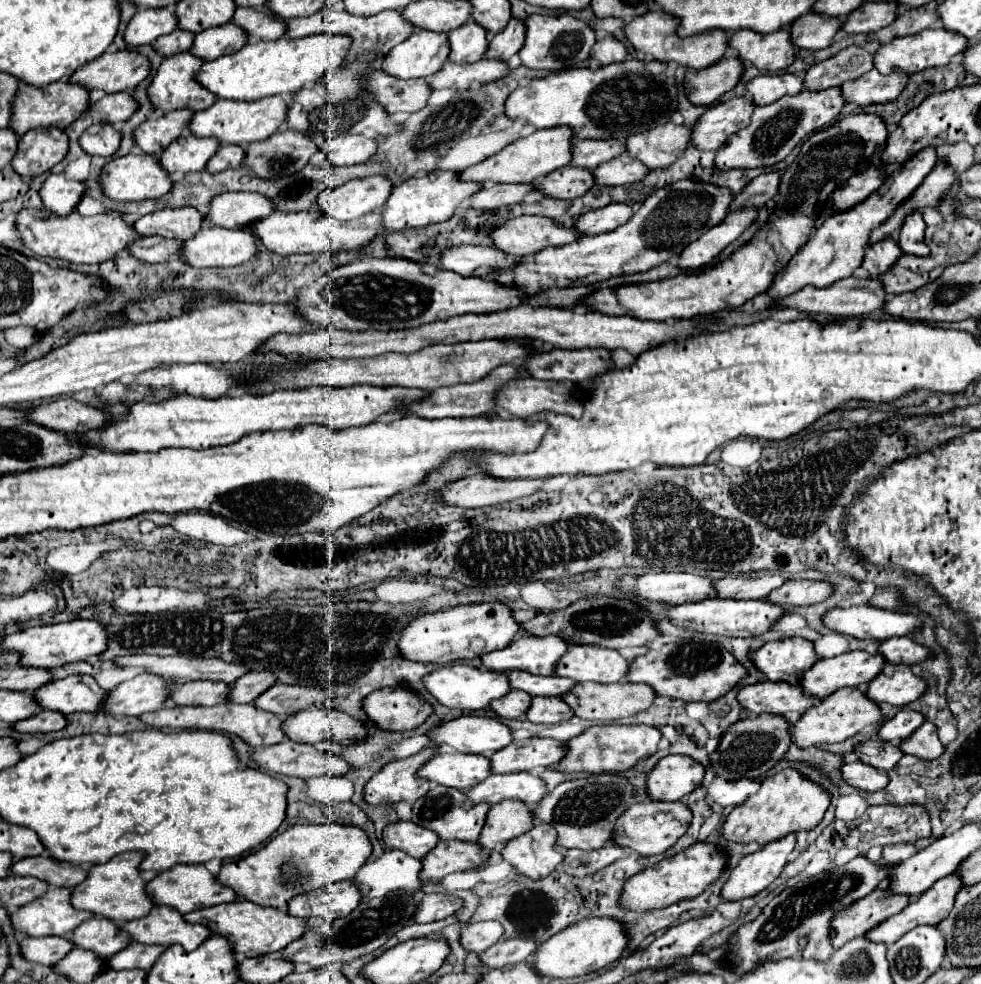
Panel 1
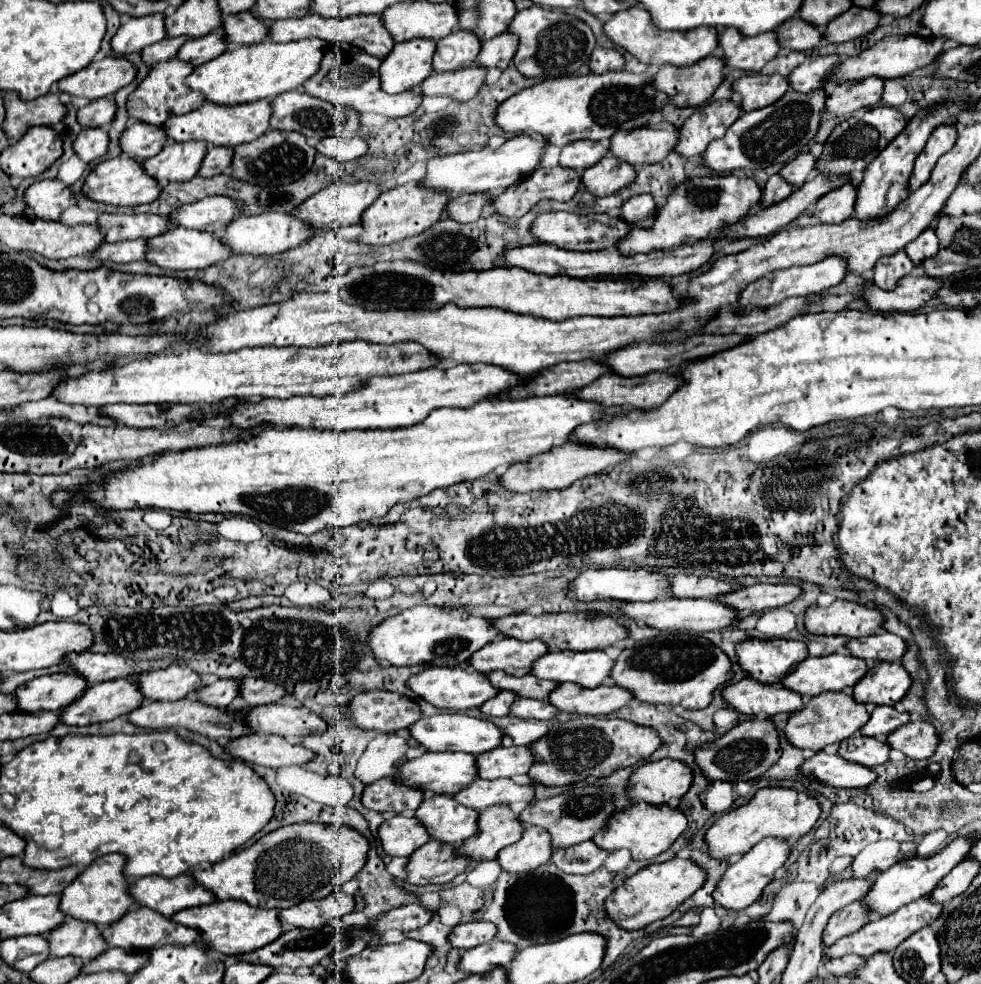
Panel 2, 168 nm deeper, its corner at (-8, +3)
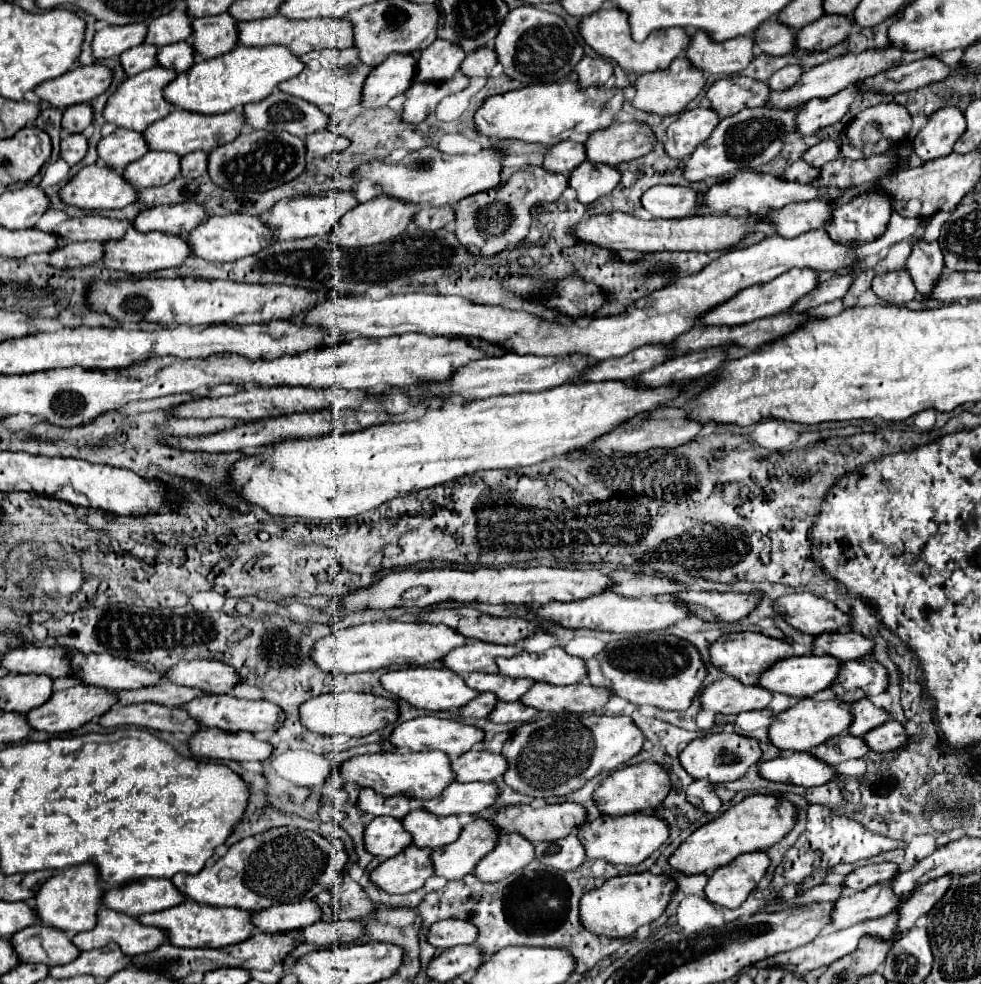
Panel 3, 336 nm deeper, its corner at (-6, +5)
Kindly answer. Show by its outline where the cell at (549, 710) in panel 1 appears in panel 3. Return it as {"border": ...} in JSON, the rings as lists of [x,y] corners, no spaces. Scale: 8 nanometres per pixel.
{"border":[[[498,701],[498,705],[488,715],[488,719],[492,723],[526,723],[536,715],[538,715],[538,711],[534,711],[532,707],[522,705],[520,701],[514,701],[514,703]]]}

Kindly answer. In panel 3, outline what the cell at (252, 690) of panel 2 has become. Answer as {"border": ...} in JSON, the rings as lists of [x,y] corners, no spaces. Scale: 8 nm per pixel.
{"border":[[[180,661],[164,673],[164,679],[204,693],[228,693],[240,683],[238,673],[220,661]]]}

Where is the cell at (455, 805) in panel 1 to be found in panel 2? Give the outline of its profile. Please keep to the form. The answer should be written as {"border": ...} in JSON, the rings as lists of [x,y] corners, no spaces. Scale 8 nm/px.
{"border":[[[452,795],[424,799],[416,817],[434,839],[450,845],[462,845],[478,829],[478,811],[460,805]]]}

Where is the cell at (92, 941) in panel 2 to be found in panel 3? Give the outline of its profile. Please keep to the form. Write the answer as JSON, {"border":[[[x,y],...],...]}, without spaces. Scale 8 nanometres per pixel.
{"border":[[[42,923],[14,933],[10,943],[20,963],[42,963],[54,967],[70,963],[70,959],[76,959],[80,953],[74,951],[74,943],[70,943],[68,935],[62,935],[62,931],[50,931],[50,927],[42,927]]]}

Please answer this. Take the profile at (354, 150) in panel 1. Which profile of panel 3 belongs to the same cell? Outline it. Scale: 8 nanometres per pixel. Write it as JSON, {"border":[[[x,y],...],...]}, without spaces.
{"border":[[[316,131],[304,139],[308,157],[328,157],[332,153],[344,151],[350,141],[334,131]]]}

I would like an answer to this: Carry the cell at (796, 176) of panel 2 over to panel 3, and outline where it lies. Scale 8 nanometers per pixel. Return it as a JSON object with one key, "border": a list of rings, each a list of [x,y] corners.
{"border":[[[820,141],[818,145],[814,145],[812,149],[808,149],[802,159],[806,163],[810,163],[812,167],[822,167],[824,163],[836,159],[840,153],[840,143],[838,141]]]}

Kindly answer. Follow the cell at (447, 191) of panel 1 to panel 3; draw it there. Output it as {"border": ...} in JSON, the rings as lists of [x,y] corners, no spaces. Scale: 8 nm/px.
{"border":[[[382,197],[370,199],[366,203],[356,205],[354,209],[350,209],[342,217],[338,227],[334,227],[334,231],[330,233],[328,239],[336,247],[366,247],[366,245],[384,243],[384,241],[388,241],[388,239],[406,231],[408,223],[412,221],[410,215],[414,215],[416,209],[418,207],[410,207],[410,203],[404,205],[404,203],[398,203],[398,201],[392,201],[392,199],[382,199]]]}

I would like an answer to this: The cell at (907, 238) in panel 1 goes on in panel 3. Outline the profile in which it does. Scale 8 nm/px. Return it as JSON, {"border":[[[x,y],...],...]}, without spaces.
{"border":[[[918,241],[912,247],[912,253],[906,263],[906,271],[910,273],[918,293],[924,297],[930,297],[934,285],[944,273],[944,257],[938,243]]]}

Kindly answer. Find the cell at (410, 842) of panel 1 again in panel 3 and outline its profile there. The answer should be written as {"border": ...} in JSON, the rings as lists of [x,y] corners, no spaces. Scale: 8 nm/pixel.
{"border":[[[376,817],[364,829],[364,849],[380,861],[398,855],[408,845],[410,845],[410,835],[406,835],[398,819]]]}

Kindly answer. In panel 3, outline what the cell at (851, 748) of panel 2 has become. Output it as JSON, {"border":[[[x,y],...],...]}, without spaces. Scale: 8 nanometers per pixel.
{"border":[[[842,733],[836,735],[832,739],[828,739],[826,743],[818,745],[814,751],[810,751],[816,759],[820,759],[826,765],[832,763],[842,763],[848,759],[860,759],[868,753],[870,749],[866,747],[862,737],[852,737],[850,733]]]}

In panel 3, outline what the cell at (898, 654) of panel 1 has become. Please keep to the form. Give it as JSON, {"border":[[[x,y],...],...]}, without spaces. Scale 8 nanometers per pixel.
{"border":[[[846,631],[846,633],[822,633],[818,637],[814,637],[812,647],[814,649],[822,649],[826,655],[836,657],[838,661],[852,661],[858,657],[866,657],[872,651],[872,641],[854,633],[854,631]]]}

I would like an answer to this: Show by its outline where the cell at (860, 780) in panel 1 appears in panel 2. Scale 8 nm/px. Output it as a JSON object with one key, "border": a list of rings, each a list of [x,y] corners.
{"border":[[[824,751],[816,753],[812,759],[804,761],[802,765],[804,775],[818,779],[824,785],[830,787],[870,787],[878,775],[874,769],[846,761],[838,753],[828,755]]]}

